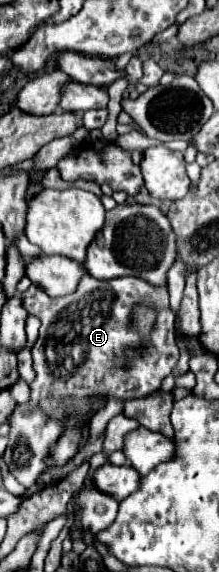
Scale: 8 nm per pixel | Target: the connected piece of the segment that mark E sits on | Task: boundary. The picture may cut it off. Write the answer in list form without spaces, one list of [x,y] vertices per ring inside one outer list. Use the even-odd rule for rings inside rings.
[[[84,276],[72,296],[52,300],[34,284],[22,294],[28,314],[42,322],[38,340],[32,346],[36,380],[30,384],[32,402],[28,406],[34,406],[44,396],[60,396],[74,402],[88,398],[88,394],[105,394],[120,400],[144,398],[158,390],[160,382],[172,372],[180,352],[172,332],[174,312],[168,302],[168,288],[150,286],[134,276],[108,280],[104,288],[110,292],[110,298],[102,298],[100,280]],[[134,306],[152,306],[158,312],[156,330],[146,342],[140,342],[130,330]]]

